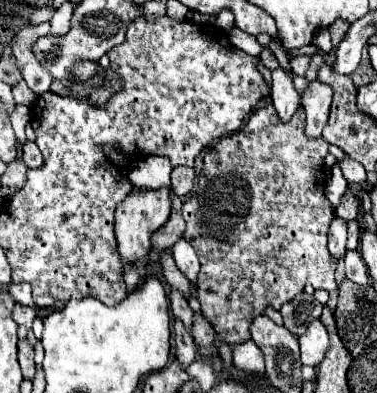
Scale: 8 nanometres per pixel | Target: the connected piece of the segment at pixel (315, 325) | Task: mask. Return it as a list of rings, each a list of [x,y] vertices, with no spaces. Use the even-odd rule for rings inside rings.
[[[315,319],[307,327],[307,353],[301,353],[301,363],[317,367],[321,363],[321,359],[323,359],[327,349],[329,349],[327,331],[325,331],[323,323],[319,319]]]

